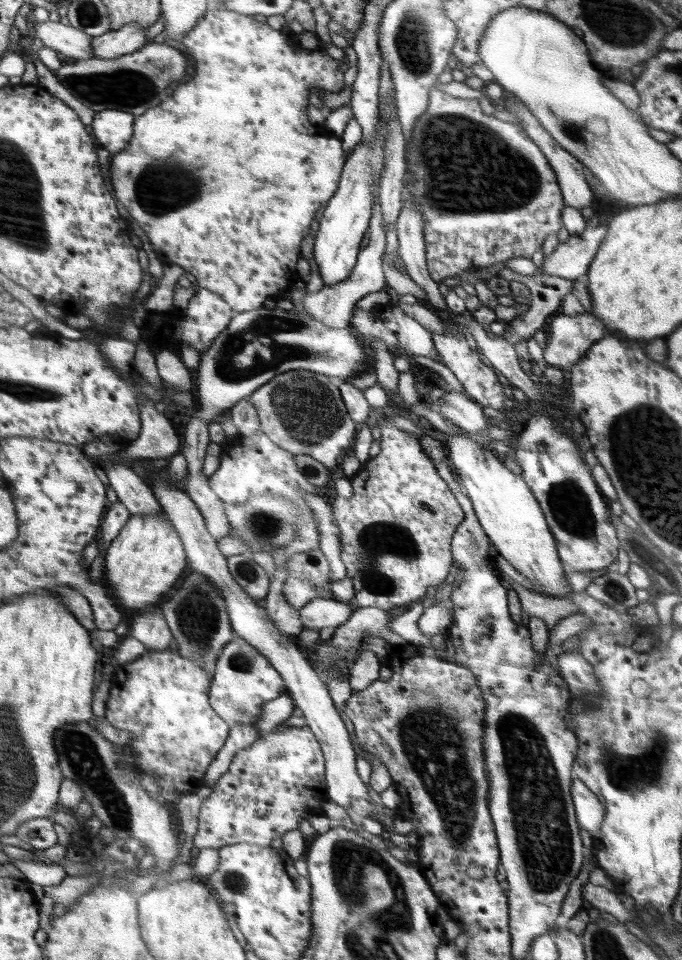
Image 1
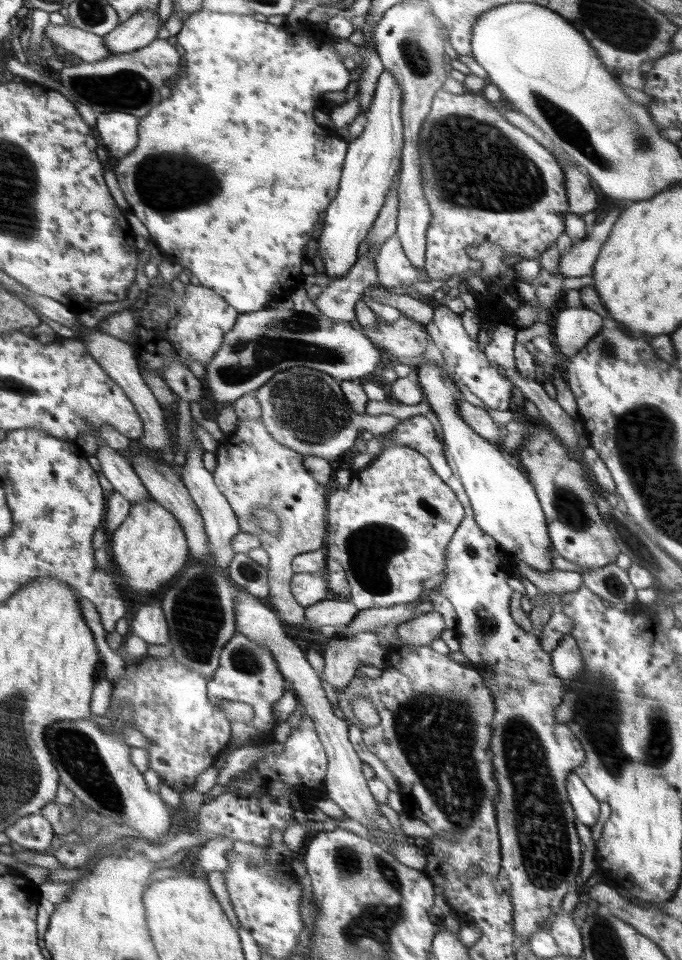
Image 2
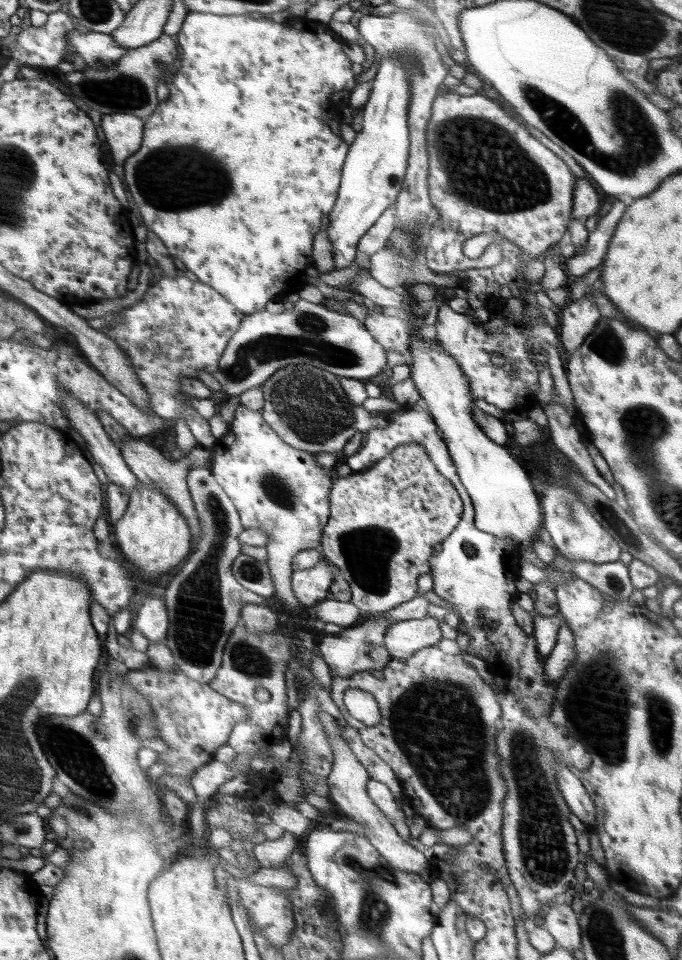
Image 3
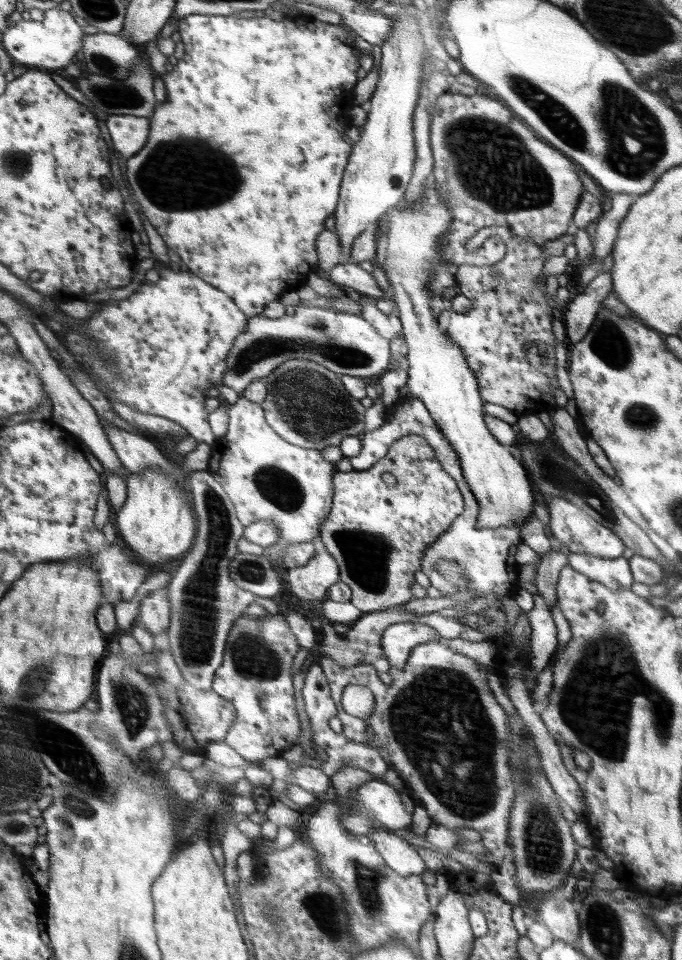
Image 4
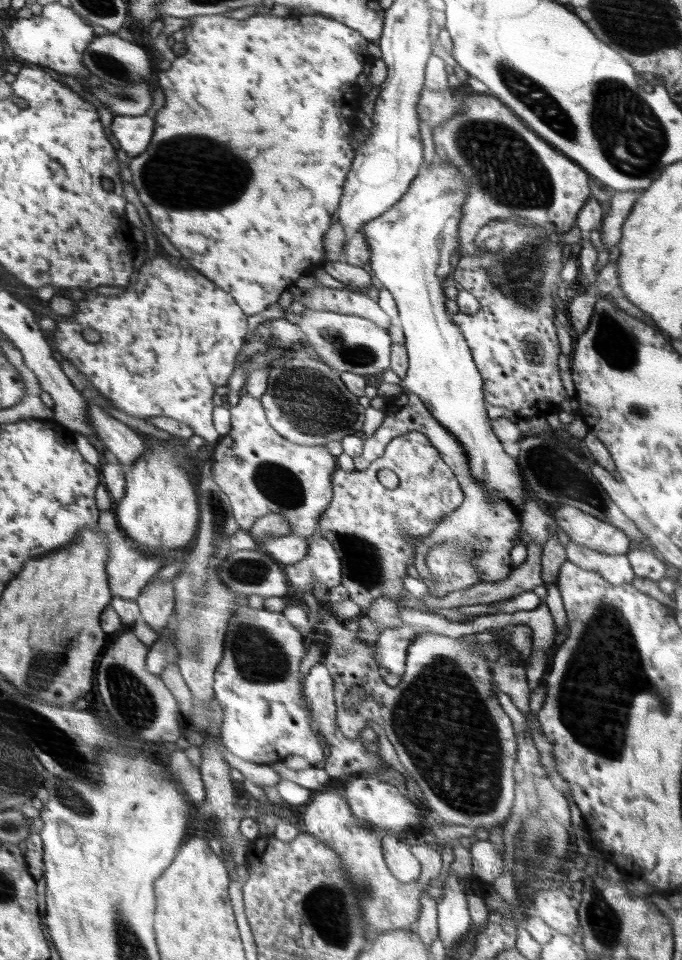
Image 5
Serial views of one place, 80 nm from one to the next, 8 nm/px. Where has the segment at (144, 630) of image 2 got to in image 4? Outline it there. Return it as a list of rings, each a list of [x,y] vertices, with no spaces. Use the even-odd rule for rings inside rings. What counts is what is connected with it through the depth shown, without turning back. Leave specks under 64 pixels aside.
[[[168,588],[156,590],[141,602],[138,623],[150,634],[160,634],[171,622],[171,603]]]

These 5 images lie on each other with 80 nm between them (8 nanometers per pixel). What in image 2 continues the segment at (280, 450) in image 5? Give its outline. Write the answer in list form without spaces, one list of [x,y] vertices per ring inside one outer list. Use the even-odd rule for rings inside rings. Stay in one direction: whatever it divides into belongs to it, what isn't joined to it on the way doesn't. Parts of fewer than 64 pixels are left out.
[[[260,418],[239,419],[238,428],[219,440],[216,457],[217,465],[212,473],[216,486],[234,509],[241,531],[257,535],[262,549],[268,554],[269,566],[267,570],[270,573],[271,594],[267,600],[272,608],[276,610],[276,614],[280,615],[280,619],[284,619],[284,627],[288,627],[293,631],[306,619],[307,611],[306,607],[300,606],[300,603],[296,602],[295,596],[292,595],[291,579],[295,577],[295,570],[291,567],[291,564],[300,554],[322,549],[324,534],[326,534],[326,528],[324,528],[326,526],[326,496],[324,496],[326,488],[324,488],[324,485],[318,484],[302,465],[303,457],[304,455],[300,454],[299,451],[292,450],[291,447],[276,442],[276,439],[272,438],[270,431],[267,430]],[[260,507],[270,507],[277,514],[281,522],[281,532],[277,536],[272,536],[260,530],[260,527],[251,521],[251,516]]]

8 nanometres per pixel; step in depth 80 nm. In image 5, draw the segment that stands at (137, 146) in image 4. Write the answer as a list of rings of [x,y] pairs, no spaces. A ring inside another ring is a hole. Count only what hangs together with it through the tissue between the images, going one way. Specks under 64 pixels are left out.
[[[152,114],[141,116],[116,115],[112,120],[111,136],[118,141],[124,154],[134,158],[146,153],[154,137],[155,118]]]

